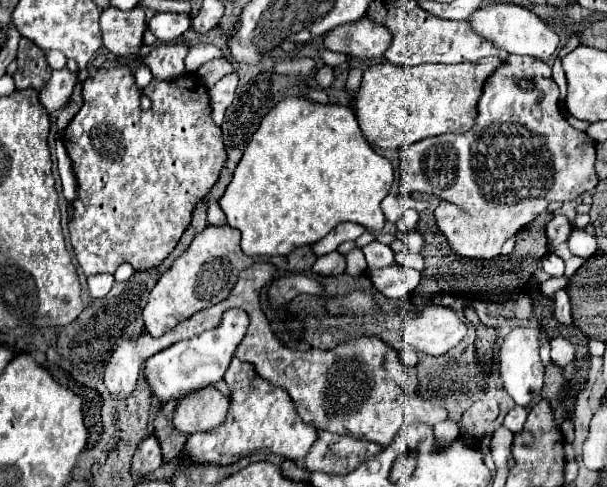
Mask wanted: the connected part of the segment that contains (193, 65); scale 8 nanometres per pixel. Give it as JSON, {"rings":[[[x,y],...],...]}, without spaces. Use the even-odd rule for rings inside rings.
{"rings":[[[196,45],[190,49],[188,57],[186,57],[186,71],[190,73],[196,73],[200,69],[200,65],[204,65],[206,61],[212,61],[212,59],[218,59],[218,57],[224,57],[224,51],[214,47],[214,45]]]}

